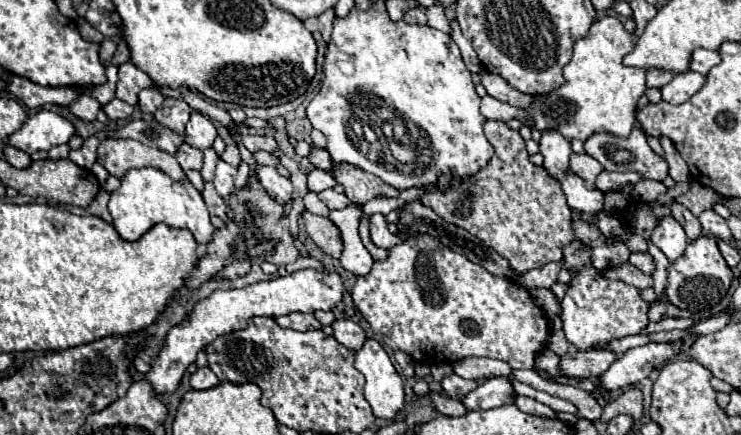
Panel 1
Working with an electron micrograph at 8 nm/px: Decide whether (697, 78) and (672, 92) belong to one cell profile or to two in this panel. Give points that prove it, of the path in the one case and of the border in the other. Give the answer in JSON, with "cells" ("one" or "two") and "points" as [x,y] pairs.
{"cells":"one","points":[[685,82]]}

